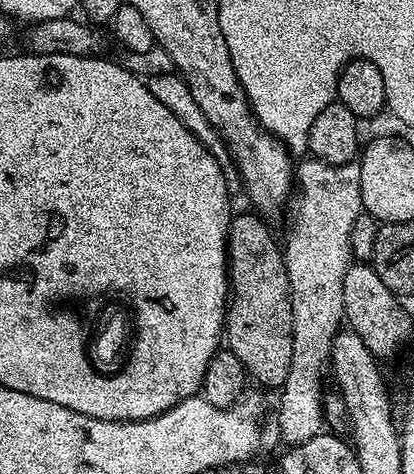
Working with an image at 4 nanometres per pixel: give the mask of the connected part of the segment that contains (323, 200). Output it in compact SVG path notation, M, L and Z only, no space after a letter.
M317 159L309 160L299 160L296 165L296 192L292 197L294 214L290 217L290 230L286 233L286 241L284 240L294 342L292 343L292 367L288 371L288 379L280 386L282 398L278 401L278 433L290 447L308 443L308 439L312 439L324 429L322 376L327 376L330 348L346 316L344 275L350 270L352 264L348 238L352 232L352 223L356 223L356 219L364 212L360 199L360 167L357 160L343 165L329 165Z

